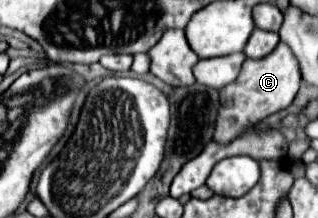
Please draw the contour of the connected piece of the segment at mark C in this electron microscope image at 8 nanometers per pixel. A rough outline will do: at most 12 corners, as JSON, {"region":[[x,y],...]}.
{"region":[[287,44],[221,90],[215,142],[285,110],[301,84]]}

